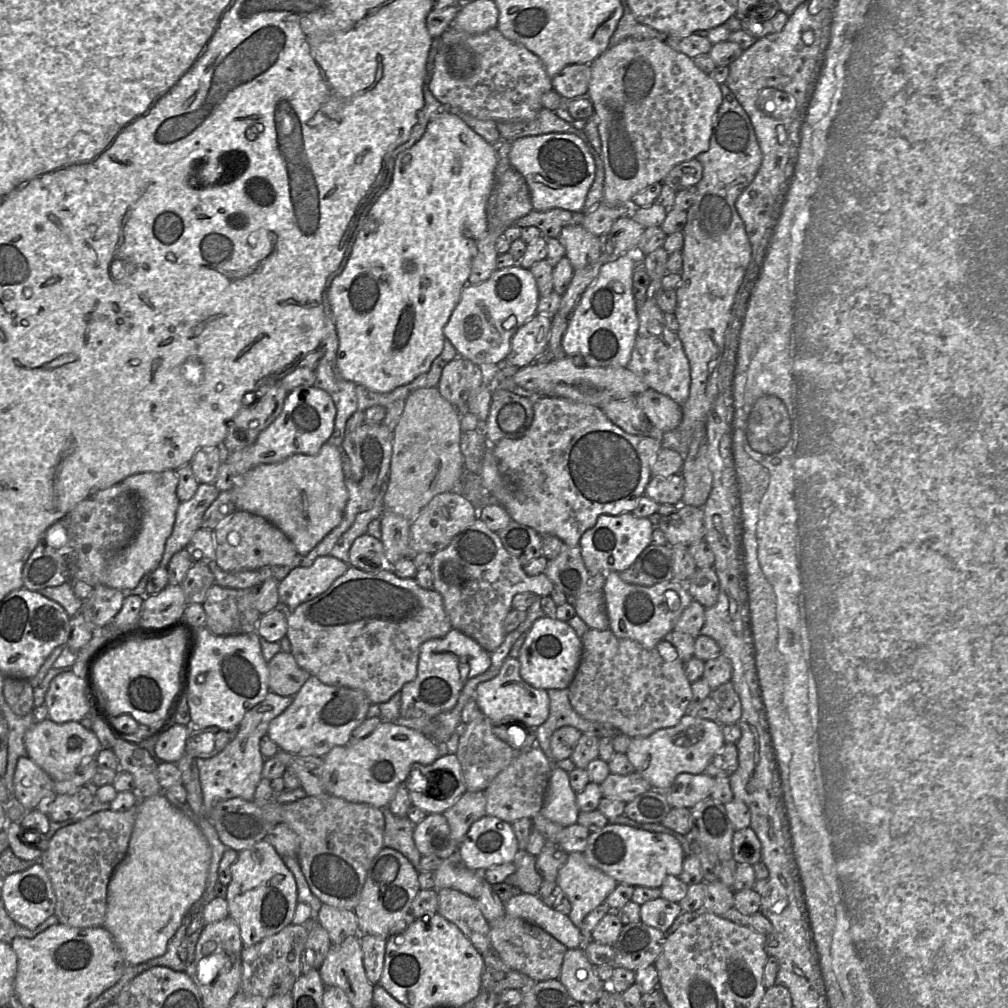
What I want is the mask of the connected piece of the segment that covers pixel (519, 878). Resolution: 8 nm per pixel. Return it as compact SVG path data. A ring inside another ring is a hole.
M519 850L513 863L516 870L505 879L505 882L517 887L522 893L537 895L543 878L536 871L536 856L526 850Z

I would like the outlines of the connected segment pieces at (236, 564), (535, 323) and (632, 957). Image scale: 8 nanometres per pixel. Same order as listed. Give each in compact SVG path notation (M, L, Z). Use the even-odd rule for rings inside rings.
M236 510L216 529L215 563L224 571L247 571L264 566L289 565L299 555L292 541L266 519Z
M537 313L527 320L513 335L506 360L518 368L534 363L548 348L551 317Z
M642 921L623 925L614 949L614 968L636 971L655 964L666 934Z

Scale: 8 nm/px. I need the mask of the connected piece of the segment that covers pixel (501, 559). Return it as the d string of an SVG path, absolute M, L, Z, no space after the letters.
M479 517L472 525L456 535L446 548L433 554L430 570L433 574L432 589L442 596L452 628L474 639L489 653L495 651L505 638L503 624L513 609L514 596L523 592L531 592L538 597L550 596L555 587L544 573L536 576L527 575L520 562L506 551L497 532L491 531Z

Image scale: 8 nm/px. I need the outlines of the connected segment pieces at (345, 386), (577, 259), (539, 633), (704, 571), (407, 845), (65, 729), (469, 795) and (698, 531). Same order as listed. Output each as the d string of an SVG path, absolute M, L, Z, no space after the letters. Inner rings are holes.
M325 286L322 293L324 310L324 335L321 346L324 349L317 369L315 387L326 391L332 398L336 416L334 428L326 443L341 449L345 436L345 425L348 418L358 409L357 396L354 382L345 380L337 368L338 336L335 326L335 318L328 302L328 286Z
M582 225L564 227L558 239L565 247L566 257L574 270L597 261L602 254L599 237L587 231Z
M543 616L527 632L520 648L520 676L537 689L568 689L574 679L582 654L581 638L567 622Z
M712 567L697 568L685 585L693 600L705 608L712 607L717 602L720 583Z
M388 806L380 809L383 811L385 819L384 847L399 851L419 871L422 855L413 840L414 826L416 824L413 824L407 816L398 817L394 815Z
M49 718L35 723L24 735L27 757L44 770L54 781L65 781L73 776L82 761L95 758L102 748L95 733L81 723L55 723Z
M466 791L460 799L448 810L442 813L447 819L453 838L460 844L471 825L486 816L486 797L483 791Z
M679 505L675 513L661 516L658 528L664 533L670 546L690 545L704 540L703 508Z

